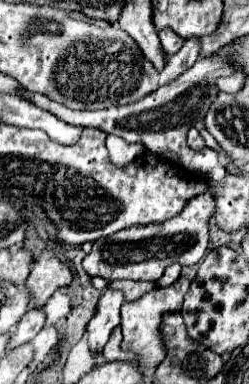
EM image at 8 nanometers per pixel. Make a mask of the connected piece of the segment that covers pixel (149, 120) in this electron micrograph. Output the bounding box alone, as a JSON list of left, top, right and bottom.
[20,59,232,181]

